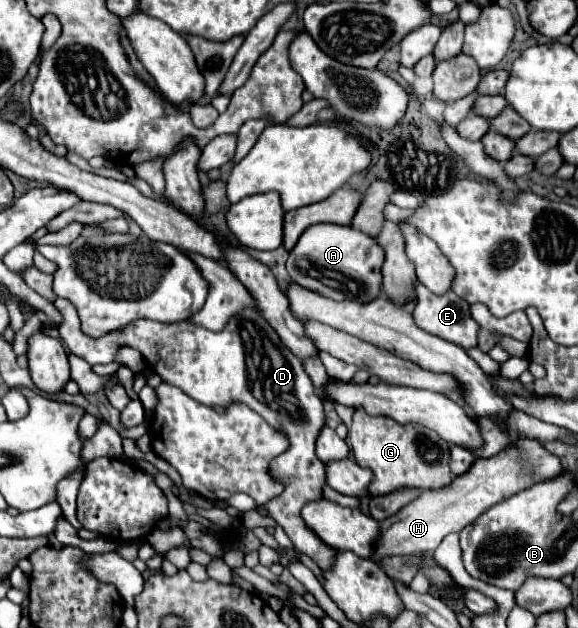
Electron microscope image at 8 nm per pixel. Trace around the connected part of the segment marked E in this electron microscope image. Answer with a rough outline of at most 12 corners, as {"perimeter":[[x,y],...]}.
{"perimeter":[[416,287],[414,321],[424,331],[470,349],[478,323],[452,290]]}

